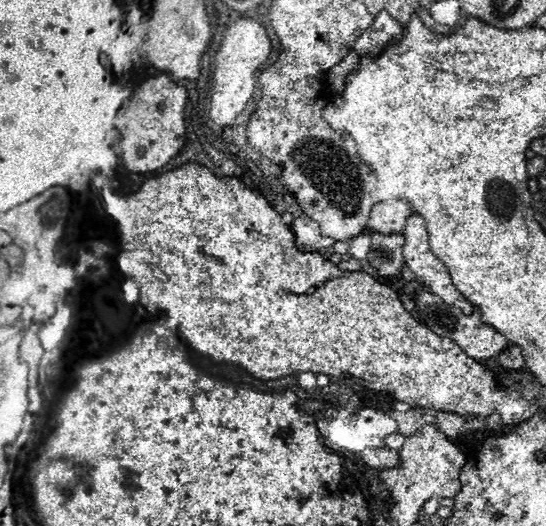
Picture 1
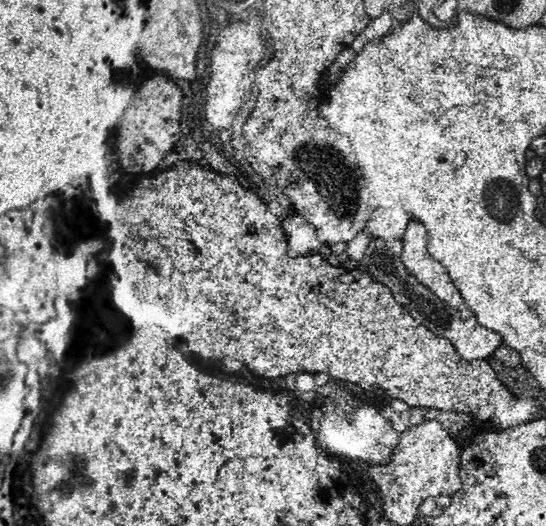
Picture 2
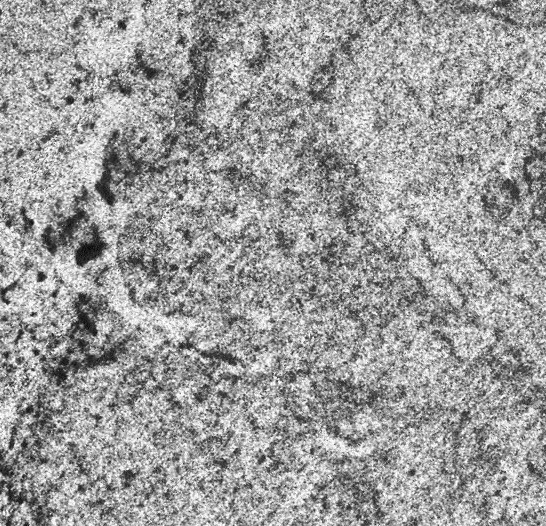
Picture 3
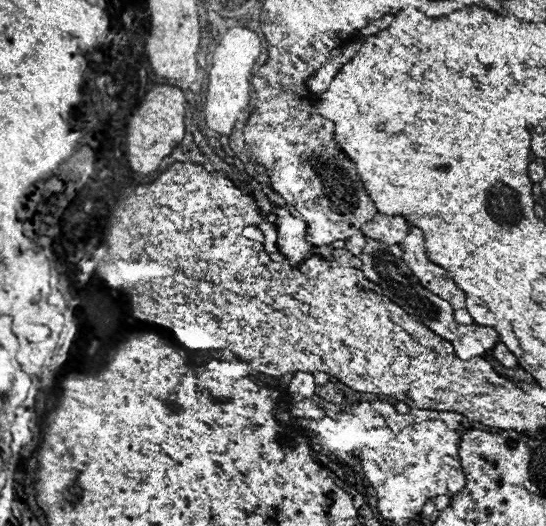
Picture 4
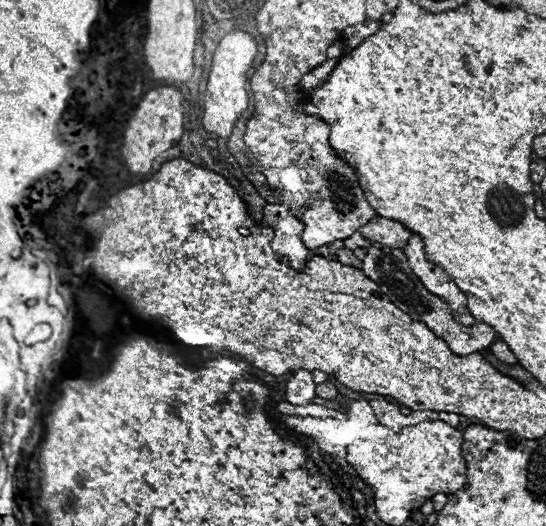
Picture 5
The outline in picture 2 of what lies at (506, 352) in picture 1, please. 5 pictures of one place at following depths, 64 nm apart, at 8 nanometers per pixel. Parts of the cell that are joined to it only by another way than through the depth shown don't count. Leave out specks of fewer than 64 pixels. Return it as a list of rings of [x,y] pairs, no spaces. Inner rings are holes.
[[[500,344],[500,346],[496,348],[494,358],[496,358],[502,366],[520,366],[520,356],[518,356],[518,352],[514,352],[512,348],[508,348],[508,346],[504,346],[504,344]]]

